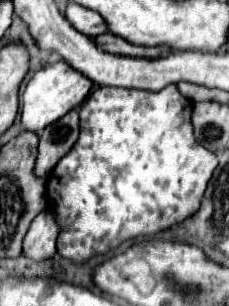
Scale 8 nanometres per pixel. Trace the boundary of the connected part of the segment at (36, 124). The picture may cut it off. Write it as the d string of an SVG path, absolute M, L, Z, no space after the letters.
M64 61L42 67L40 71L36 71L32 75L32 79L28 81L28 85L22 93L22 113L20 113L22 127L32 133L44 131L46 125L58 121L68 111L72 111L76 105L80 105L84 101L84 97L90 93L90 89L92 89L92 81L86 79L82 73L74 71L72 67L68 67L68 63L64 63Z

